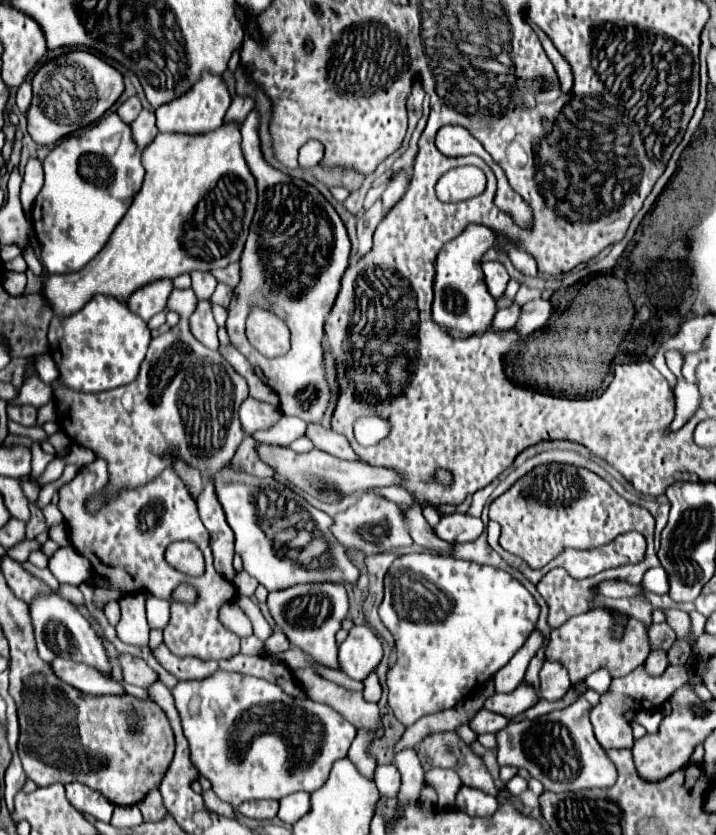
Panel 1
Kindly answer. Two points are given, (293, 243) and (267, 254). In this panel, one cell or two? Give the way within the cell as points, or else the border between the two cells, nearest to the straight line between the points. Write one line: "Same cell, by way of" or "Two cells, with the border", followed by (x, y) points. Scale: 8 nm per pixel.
Same cell, by way of (278, 246)

